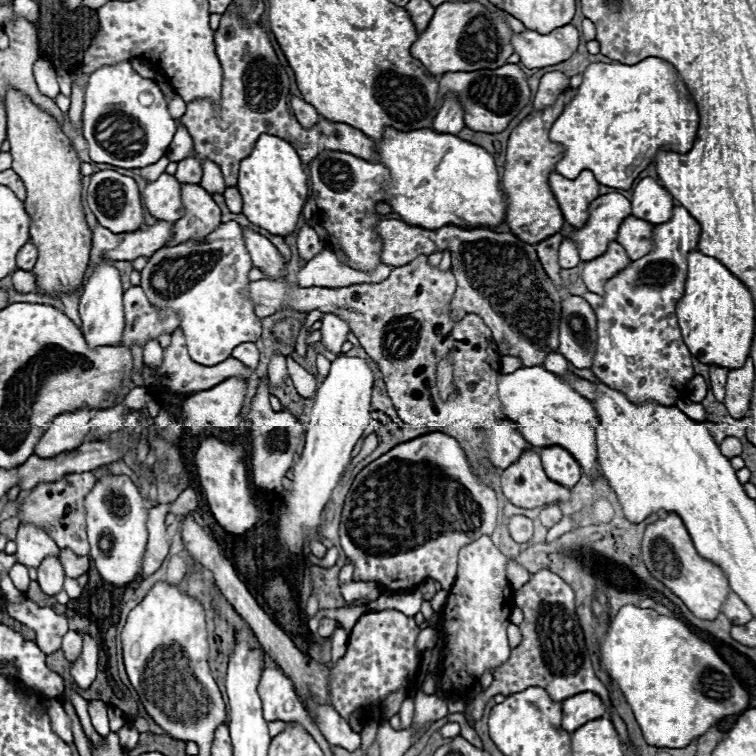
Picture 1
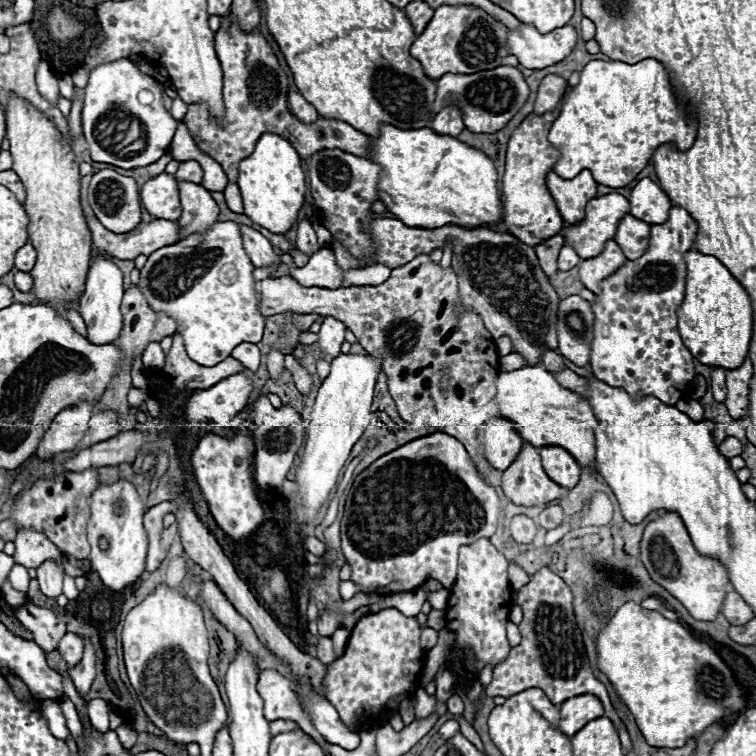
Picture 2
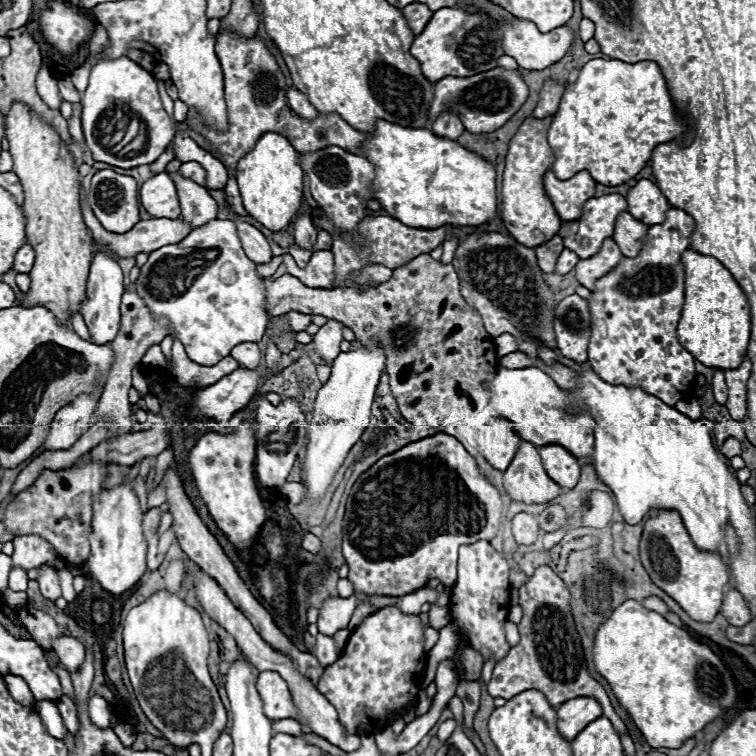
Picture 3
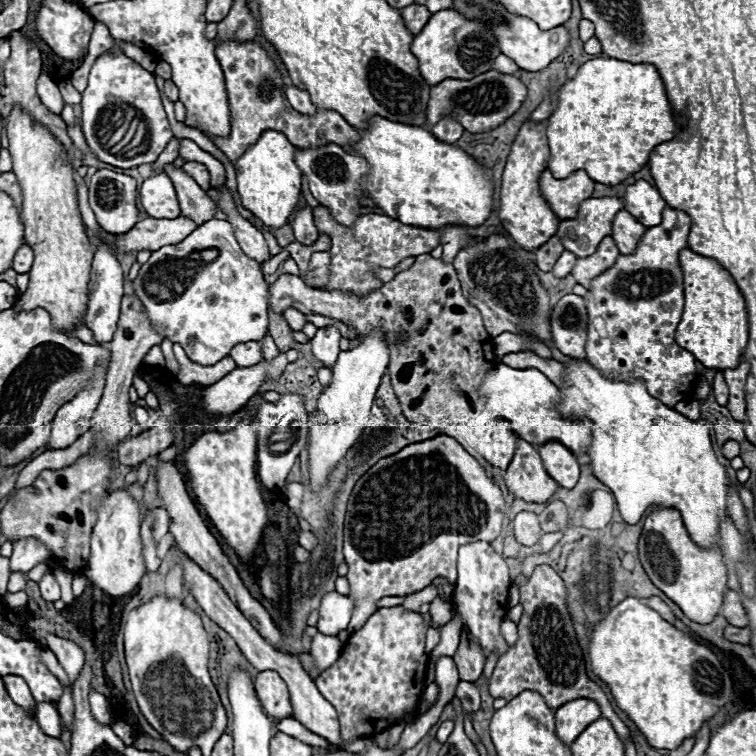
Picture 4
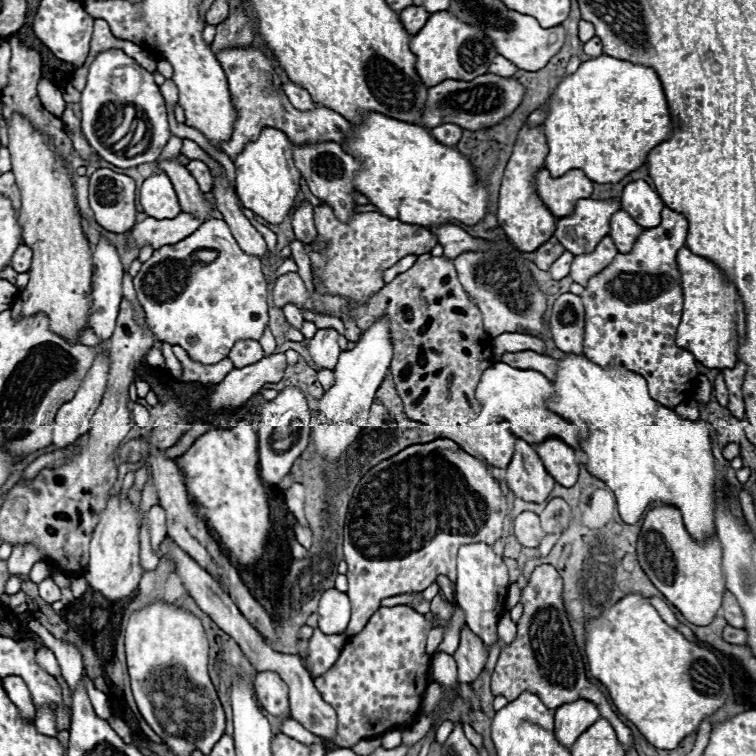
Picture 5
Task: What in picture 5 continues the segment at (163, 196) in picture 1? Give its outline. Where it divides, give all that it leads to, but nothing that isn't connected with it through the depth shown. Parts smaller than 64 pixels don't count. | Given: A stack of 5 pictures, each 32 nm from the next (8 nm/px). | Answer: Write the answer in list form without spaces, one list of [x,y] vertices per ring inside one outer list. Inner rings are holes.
[[[154,174],[144,180],[140,186],[140,204],[142,210],[156,220],[174,218],[180,214],[176,192],[166,174]]]

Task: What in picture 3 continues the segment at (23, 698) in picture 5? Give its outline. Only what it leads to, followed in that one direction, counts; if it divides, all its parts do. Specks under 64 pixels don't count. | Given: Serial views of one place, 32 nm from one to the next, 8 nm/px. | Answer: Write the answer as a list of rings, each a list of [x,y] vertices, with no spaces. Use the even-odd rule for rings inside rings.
[[[7,674],[3,678],[6,686],[8,686],[8,690],[10,690],[10,694],[12,694],[12,698],[14,698],[18,704],[22,704],[22,706],[34,706],[32,692],[28,690],[26,682],[24,682],[21,677]]]

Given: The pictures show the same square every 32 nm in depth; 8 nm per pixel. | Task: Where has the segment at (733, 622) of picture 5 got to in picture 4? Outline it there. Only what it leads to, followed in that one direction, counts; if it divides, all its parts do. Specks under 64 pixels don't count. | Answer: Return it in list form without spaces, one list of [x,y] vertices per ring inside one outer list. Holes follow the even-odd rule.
[[[728,590],[724,594],[724,604],[722,604],[722,616],[736,628],[744,628],[748,624],[748,618],[746,618],[746,612],[740,604],[740,598],[736,592]]]

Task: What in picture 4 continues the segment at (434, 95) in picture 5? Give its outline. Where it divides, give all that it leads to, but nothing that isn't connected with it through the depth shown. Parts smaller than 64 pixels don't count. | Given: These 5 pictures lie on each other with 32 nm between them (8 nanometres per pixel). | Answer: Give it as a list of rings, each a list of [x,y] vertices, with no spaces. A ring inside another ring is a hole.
[[[484,72],[472,80],[456,80],[446,78],[440,84],[430,88],[430,100],[426,108],[426,124],[434,126],[444,116],[460,122],[468,132],[484,132],[492,130],[492,126],[500,126],[504,118],[510,118],[526,98],[526,86],[516,76],[504,76],[500,72]]]

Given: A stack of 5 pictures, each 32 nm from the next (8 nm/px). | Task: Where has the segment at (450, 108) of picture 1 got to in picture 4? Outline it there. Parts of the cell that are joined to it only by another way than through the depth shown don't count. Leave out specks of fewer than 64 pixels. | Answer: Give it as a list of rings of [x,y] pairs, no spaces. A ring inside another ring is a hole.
[[[442,118],[442,120],[432,128],[432,134],[434,134],[438,140],[448,142],[448,144],[456,144],[458,138],[462,136],[462,132],[464,132],[464,128],[462,128],[458,122],[450,120],[450,118]]]

